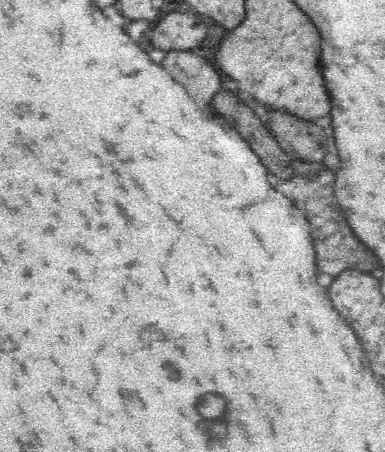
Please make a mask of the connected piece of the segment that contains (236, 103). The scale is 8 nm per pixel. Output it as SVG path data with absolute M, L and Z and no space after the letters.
M221 88L214 94L210 107L224 117L242 135L242 138L248 141L248 144L251 144L252 151L256 152L256 155L264 162L268 172L272 172L280 180L292 178L293 166L291 165L291 160L288 159L285 151L278 146L277 140L273 138L265 124L262 124L260 117L256 115L252 108L242 102L238 94L230 89Z

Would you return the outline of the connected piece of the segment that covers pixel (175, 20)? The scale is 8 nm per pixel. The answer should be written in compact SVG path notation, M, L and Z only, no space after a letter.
M172 12L156 24L152 34L152 44L160 50L190 51L201 45L206 38L206 25L201 17Z

